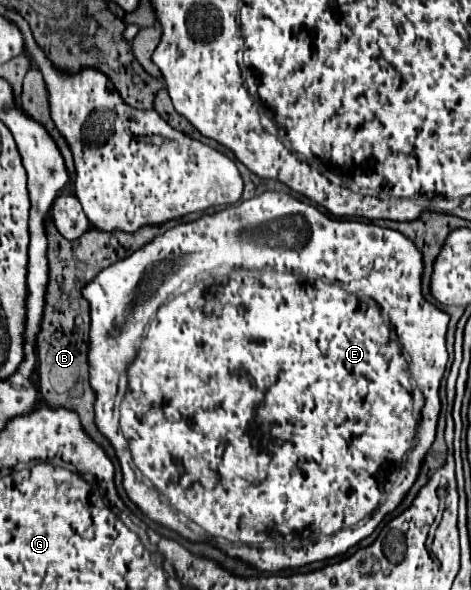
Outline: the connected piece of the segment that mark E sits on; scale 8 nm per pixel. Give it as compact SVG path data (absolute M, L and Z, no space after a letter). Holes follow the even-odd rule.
M266 191L262 195L256 195L248 201L240 201L236 205L230 205L222 211L216 211L212 215L202 215L200 219L196 221L190 221L190 223L180 223L172 229L168 229L164 235L156 237L154 241L150 241L148 245L144 245L142 249L138 249L136 253L132 253L130 257L106 267L104 271L100 271L84 289L82 289L82 295L88 299L90 303L90 317L92 317L92 323L90 323L90 353L88 353L88 361L90 361L90 385L94 385L98 397L96 397L96 425L98 429L102 429L102 433L112 441L114 449L116 449L116 455L120 459L120 465L122 465L122 473L124 473L124 489L126 493L130 495L130 499L154 521L162 523L164 527L170 527L174 531L178 531L180 535L184 535L186 539L192 539L192 541L202 541L202 539L208 539L208 541L216 541L212 537L224 537L236 545L218 545L222 547L228 555L232 557L240 557L244 561L248 561L250 565L258 567L260 571L280 571L280 569L286 569L286 567L302 567L306 563L312 563L312 561L322 561L322 559L328 559L328 557L334 557L334 555L340 555L340 553L346 553L352 545L356 545L358 541L362 541L364 537L368 537L376 527L378 523L390 513L396 509L396 505L402 501L402 497L406 495L406 491L410 489L410 485L414 483L416 475L418 475L418 465L422 461L422 457L428 453L432 441L434 441L434 433L436 433L436 421L438 421L438 413L440 413L440 401L438 401L438 387L440 387L440 379L444 375L444 369L446 369L446 361L448 361L448 353L446 353L446 327L448 327L448 313L436 309L434 305L430 305L422 293L420 293L420 277L422 277L422 253L418 253L418 249L414 247L414 243L404 237L402 233L394 231L394 229L384 229L384 227L378 227L374 223L362 223L362 221L336 221L336 219L330 219L328 215L320 213L316 207L308 205L308 203L302 203L298 199L294 199L292 195L288 193L276 193L276 191ZM382 313L388 313L388 321L384 321ZM126 369L126 375L128 375L128 391L126 391L126 397L120 405L120 413L116 413L116 393L118 393L118 379L120 379L120 373ZM410 377L416 381L418 389L424 391L424 407L422 407L422 417L416 421L412 417L412 387L410 387ZM170 503L180 511L184 513L186 517L190 517L194 523L198 523L210 537L202 537L202 535L196 535L194 531L188 529L186 523L180 521L180 515L176 513L176 509L170 505Z

